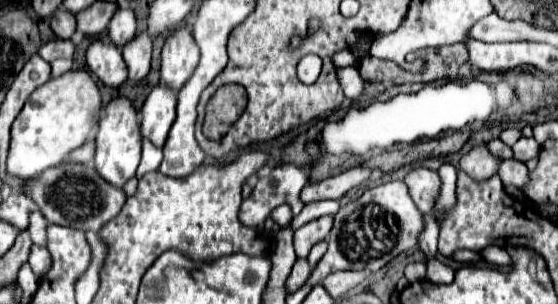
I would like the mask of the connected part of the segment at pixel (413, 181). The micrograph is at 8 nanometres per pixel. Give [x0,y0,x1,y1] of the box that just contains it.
[405,167,439,213]

